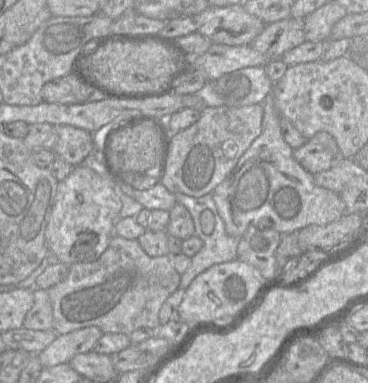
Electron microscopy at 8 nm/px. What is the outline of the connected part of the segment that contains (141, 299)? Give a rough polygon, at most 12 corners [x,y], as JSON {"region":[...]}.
{"region":[[113,235],[47,289],[53,330],[160,325],[172,256]]}

